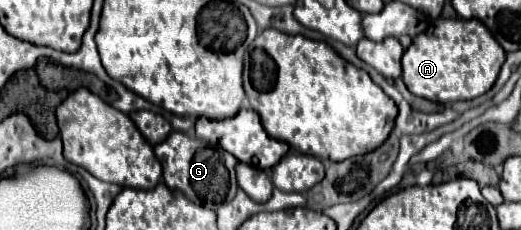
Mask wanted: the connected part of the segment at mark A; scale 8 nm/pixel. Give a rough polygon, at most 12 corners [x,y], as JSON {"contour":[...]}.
{"contour":[[437,18],[403,54],[433,102],[491,90],[505,50],[479,20]]}

